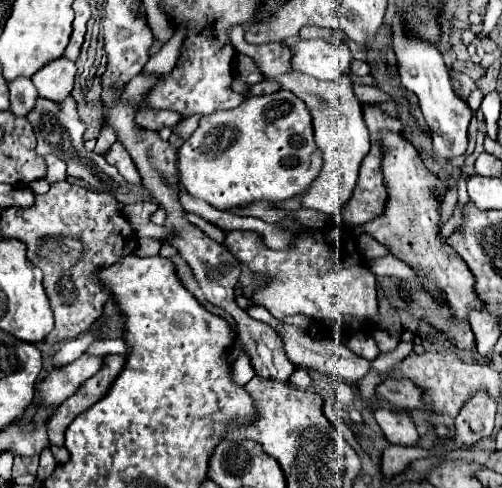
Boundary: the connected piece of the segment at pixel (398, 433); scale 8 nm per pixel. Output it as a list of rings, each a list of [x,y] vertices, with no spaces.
[[[376,410],[374,416],[385,438],[392,445],[414,447],[417,444],[420,437],[408,414]]]

